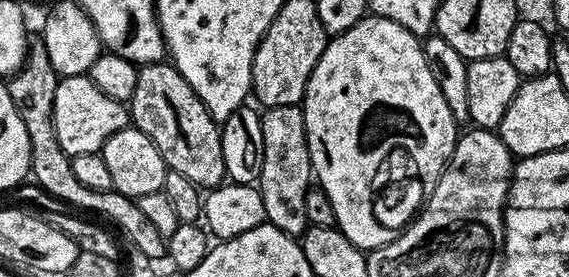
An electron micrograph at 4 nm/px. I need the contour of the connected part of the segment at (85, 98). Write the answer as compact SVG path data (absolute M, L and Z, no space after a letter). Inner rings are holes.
M88 74L67 75L58 82L55 89L53 124L55 137L66 155L72 157L83 153L98 153L110 137L130 126L130 123L128 106L107 97L90 81Z

